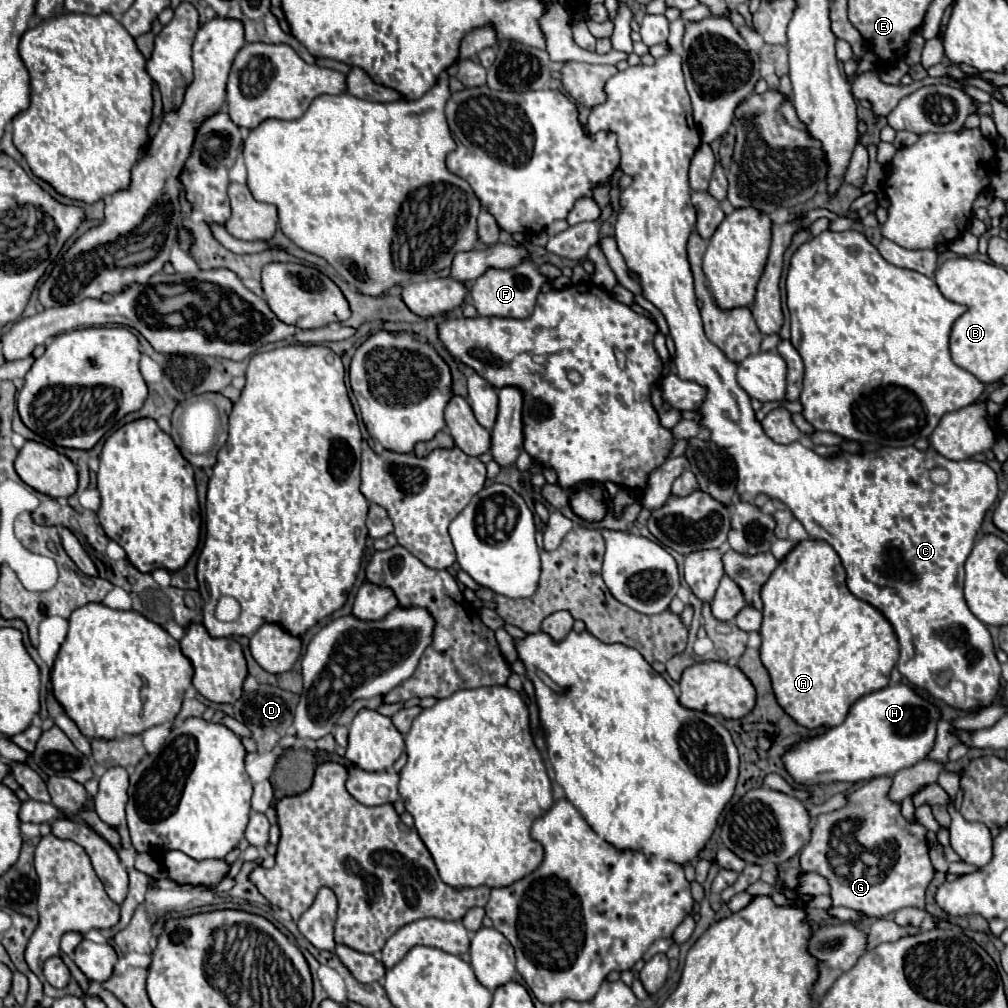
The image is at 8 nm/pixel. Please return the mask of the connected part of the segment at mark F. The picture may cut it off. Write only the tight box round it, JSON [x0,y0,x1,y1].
[470,261,546,319]

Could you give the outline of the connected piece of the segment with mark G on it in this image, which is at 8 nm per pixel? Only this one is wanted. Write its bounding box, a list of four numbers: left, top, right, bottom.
[800,777,934,919]

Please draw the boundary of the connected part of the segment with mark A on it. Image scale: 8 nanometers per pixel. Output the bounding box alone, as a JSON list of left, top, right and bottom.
[760,541,898,729]

